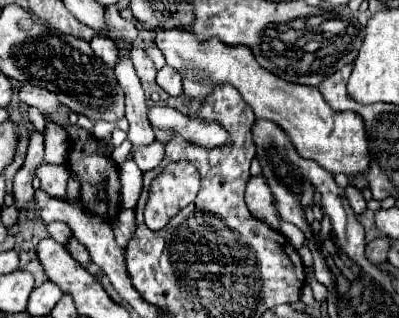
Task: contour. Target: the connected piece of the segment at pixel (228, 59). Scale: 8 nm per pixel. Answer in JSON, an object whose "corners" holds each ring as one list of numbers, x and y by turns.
{"corners":[[155,30,155,44,169,66,183,76,183,92,191,98,207,96,217,84,231,84,253,108,257,118,275,120,293,140,303,158,319,162,331,174,363,174,369,168,369,144,363,118,357,112,335,112,317,88,291,84,259,66,249,48,225,46,219,40,199,44,187,30]]}

